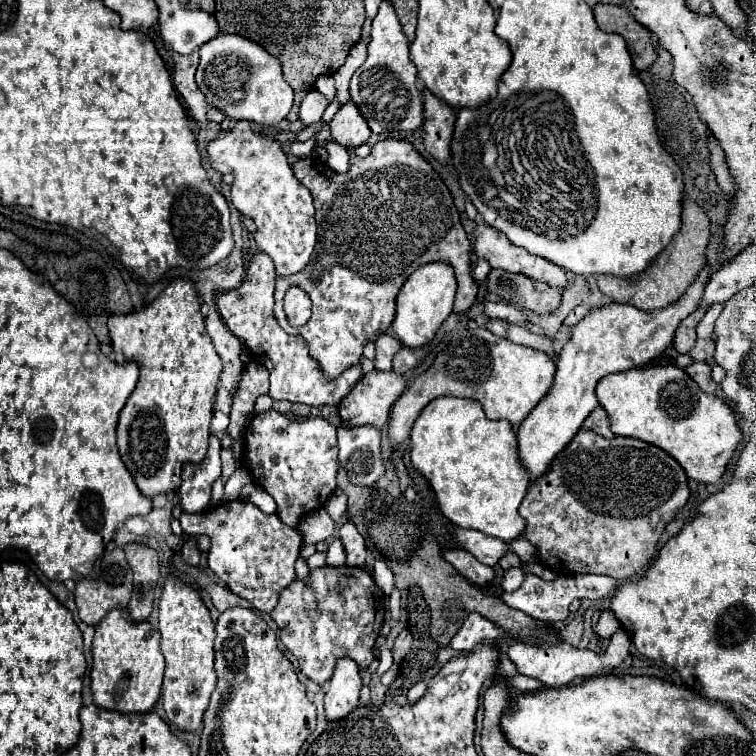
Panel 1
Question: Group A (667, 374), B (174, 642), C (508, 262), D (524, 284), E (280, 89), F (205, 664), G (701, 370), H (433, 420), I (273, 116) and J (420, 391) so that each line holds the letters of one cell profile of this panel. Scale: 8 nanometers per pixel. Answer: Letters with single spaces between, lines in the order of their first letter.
A
B F
C
D
E I
G
H
J

